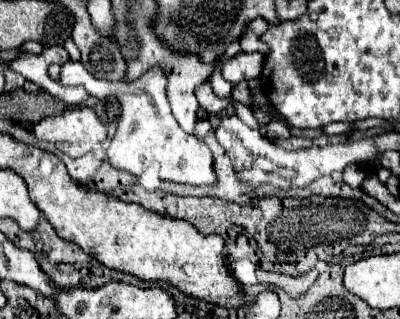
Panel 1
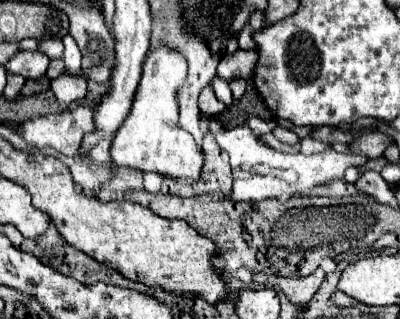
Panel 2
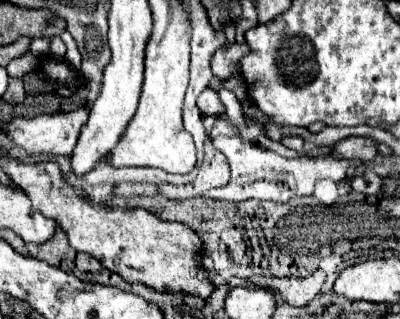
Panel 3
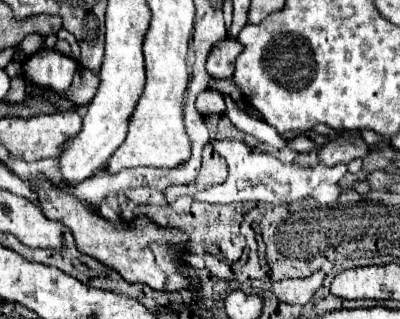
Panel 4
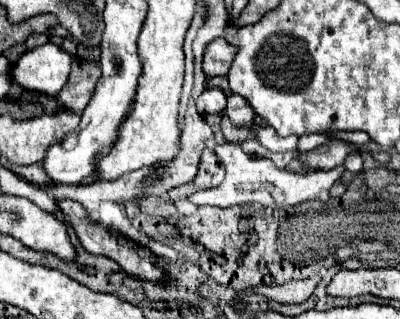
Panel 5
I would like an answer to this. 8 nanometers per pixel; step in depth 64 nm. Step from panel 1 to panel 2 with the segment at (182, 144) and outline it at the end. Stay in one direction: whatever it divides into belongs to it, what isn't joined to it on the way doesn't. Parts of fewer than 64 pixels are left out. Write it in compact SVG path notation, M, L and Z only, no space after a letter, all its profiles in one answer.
M158 48L146 58L136 96L132 100L132 114L128 114L128 120L124 120L124 124L118 128L110 146L110 156L116 166L126 166L142 172L158 172L170 178L200 180L204 150L196 146L194 138L178 124L176 90L184 78L186 60L182 54Z

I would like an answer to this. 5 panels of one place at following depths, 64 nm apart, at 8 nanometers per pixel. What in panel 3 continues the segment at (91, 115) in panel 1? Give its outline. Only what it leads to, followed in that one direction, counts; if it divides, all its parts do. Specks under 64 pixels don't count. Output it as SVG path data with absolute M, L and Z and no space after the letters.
M78 108L72 112L58 112L58 114L44 114L36 118L20 118L12 120L10 124L2 126L2 130L22 148L26 148L28 154L72 154L72 148L76 146L76 140L80 136L82 126L88 120L88 108Z

